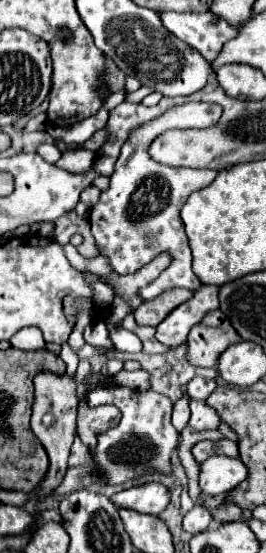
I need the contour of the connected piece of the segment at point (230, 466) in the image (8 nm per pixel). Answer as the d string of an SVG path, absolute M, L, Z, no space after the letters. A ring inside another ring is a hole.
M212 456L200 464L200 490L204 494L224 494L234 490L248 476L248 468L240 458Z

